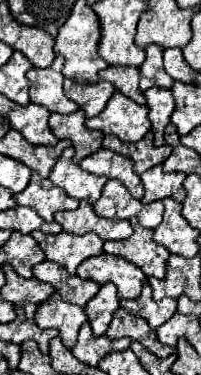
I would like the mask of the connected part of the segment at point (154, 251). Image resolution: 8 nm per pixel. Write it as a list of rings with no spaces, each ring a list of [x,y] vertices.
[[[130,218],[130,224],[134,228],[134,234],[126,240],[104,242],[104,250],[114,250],[114,252],[106,252],[106,254],[122,256],[128,262],[136,264],[146,276],[154,276],[154,278],[162,280],[170,252],[164,246],[156,244],[152,240],[152,230],[142,228],[136,218]]]

